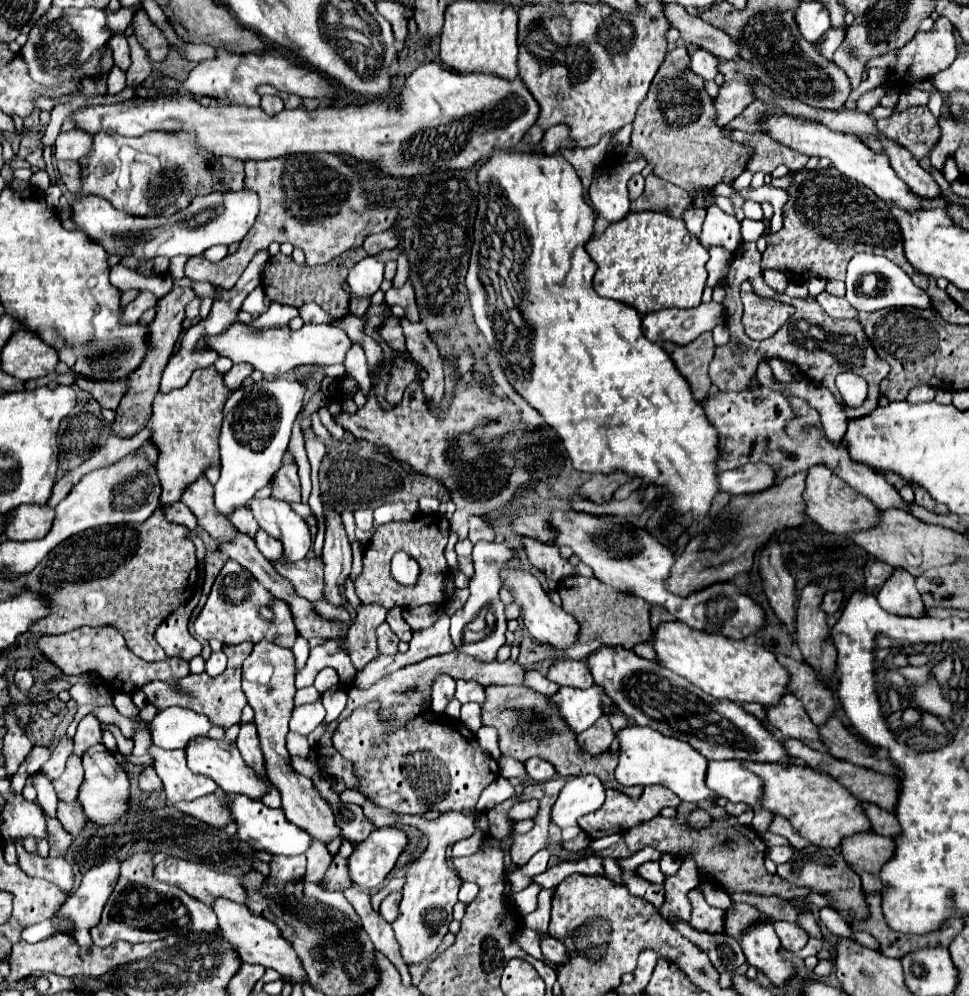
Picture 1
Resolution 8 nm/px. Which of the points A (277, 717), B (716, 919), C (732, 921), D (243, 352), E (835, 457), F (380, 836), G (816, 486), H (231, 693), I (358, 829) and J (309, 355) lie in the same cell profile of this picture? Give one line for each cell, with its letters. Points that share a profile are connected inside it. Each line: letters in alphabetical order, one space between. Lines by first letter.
A
B
C
D J
E
F
G
H
I

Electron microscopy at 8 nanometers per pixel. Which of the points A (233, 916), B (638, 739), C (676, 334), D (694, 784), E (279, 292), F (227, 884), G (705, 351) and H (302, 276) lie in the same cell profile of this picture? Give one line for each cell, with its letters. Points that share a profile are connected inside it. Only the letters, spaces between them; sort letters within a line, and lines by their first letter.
A
B D
C
E H
F
G

